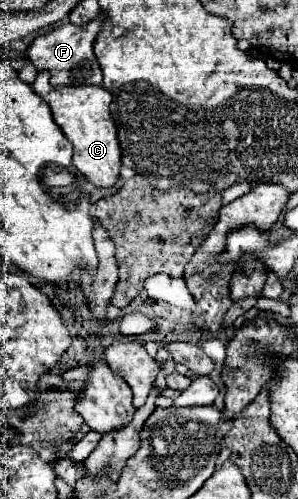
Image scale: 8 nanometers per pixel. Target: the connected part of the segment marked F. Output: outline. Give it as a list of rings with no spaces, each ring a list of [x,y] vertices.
[[[72,23],[56,27],[54,31],[36,37],[26,55],[28,61],[36,67],[36,71],[50,71],[52,85],[100,85],[102,83],[102,71],[98,65],[98,59],[94,57],[92,45],[94,45],[96,33],[86,33],[84,27],[74,27]]]

